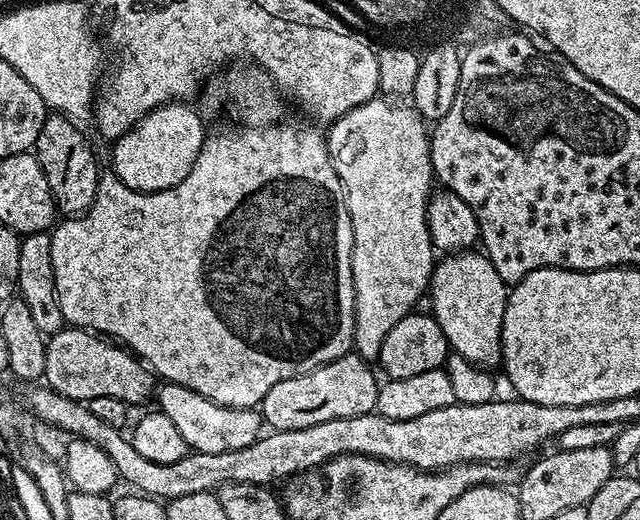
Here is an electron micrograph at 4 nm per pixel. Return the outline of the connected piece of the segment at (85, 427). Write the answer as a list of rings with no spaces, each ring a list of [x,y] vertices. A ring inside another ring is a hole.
[[[45,383],[34,384],[30,389],[33,390],[25,397],[26,403],[29,404],[25,404],[29,413],[44,420],[49,427],[55,428],[56,426],[63,432],[69,433],[65,435],[70,438],[82,437],[87,439],[87,443],[95,443],[95,447],[107,451],[111,463],[115,463],[118,478],[124,484],[126,481],[129,487],[136,492],[147,497],[156,497],[165,503],[179,499],[179,495],[207,493],[230,483],[269,487],[274,484],[272,481],[281,481],[284,477],[296,478],[298,475],[306,473],[308,469],[320,469],[323,463],[348,453],[362,453],[368,457],[383,459],[396,465],[410,465],[413,469],[430,471],[444,471],[453,465],[466,465],[472,461],[511,463],[515,457],[521,457],[524,453],[539,448],[544,441],[551,441],[570,427],[614,422],[613,414],[605,413],[607,410],[607,412],[612,410],[613,405],[610,401],[595,404],[549,405],[520,399],[512,399],[513,401],[494,399],[474,405],[454,403],[447,407],[439,407],[439,411],[427,411],[427,415],[418,415],[415,419],[387,419],[382,413],[376,411],[363,415],[351,415],[347,419],[327,419],[327,423],[315,423],[312,427],[299,427],[295,431],[279,429],[266,432],[258,437],[255,443],[227,453],[190,451],[187,456],[175,463],[151,463],[151,459],[143,459],[143,455],[139,455],[139,451],[135,451],[132,440],[122,430],[111,427],[108,423],[102,423],[96,415],[91,415],[86,402],[67,399],[67,395],[59,395]]]

